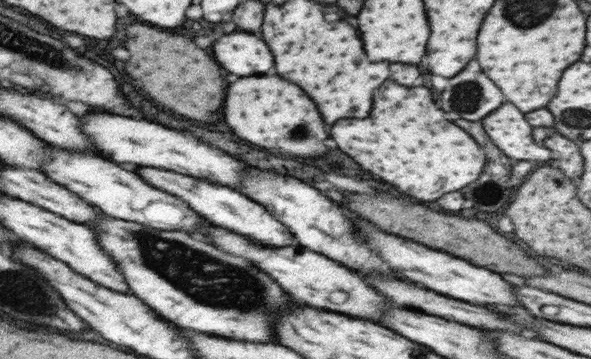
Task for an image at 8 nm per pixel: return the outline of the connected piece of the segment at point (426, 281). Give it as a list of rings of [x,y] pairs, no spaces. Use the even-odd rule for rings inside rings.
[[[359,220],[359,228],[363,228],[363,238],[367,238],[367,244],[379,252],[383,252],[383,256],[387,256],[387,264],[391,264],[391,268],[399,268],[399,272],[403,276],[407,276],[407,280],[423,284],[429,290],[435,290],[443,296],[455,298],[455,300],[463,300],[463,302],[471,302],[471,304],[481,304],[481,306],[521,306],[517,302],[517,298],[513,296],[513,288],[501,280],[499,274],[489,272],[485,268],[475,268],[465,260],[453,258],[445,252],[437,252],[437,250],[429,250],[421,244],[415,244],[411,240],[403,240],[385,232],[375,230],[369,222]]]

